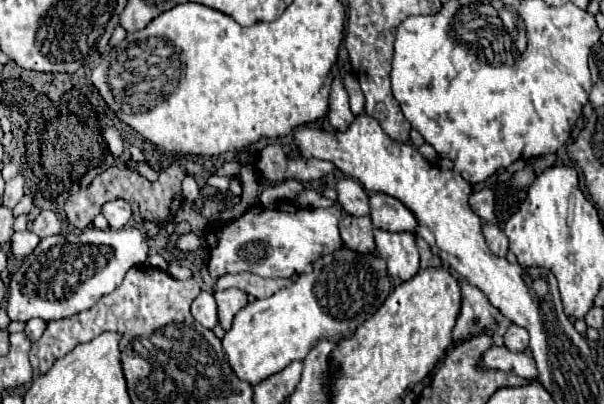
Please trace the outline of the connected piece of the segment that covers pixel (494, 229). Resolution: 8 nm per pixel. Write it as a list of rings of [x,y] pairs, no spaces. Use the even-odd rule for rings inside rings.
[[[486,224],[482,230],[484,230],[484,238],[486,238],[486,242],[488,242],[488,248],[490,248],[496,256],[504,258],[504,256],[508,254],[508,238],[506,238],[506,234],[502,232],[502,228],[498,228],[496,224]]]

